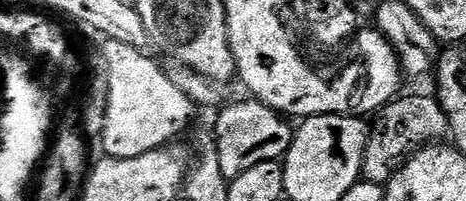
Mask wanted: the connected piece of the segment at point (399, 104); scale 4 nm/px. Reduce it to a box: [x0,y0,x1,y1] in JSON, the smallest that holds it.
[362,94,450,184]

